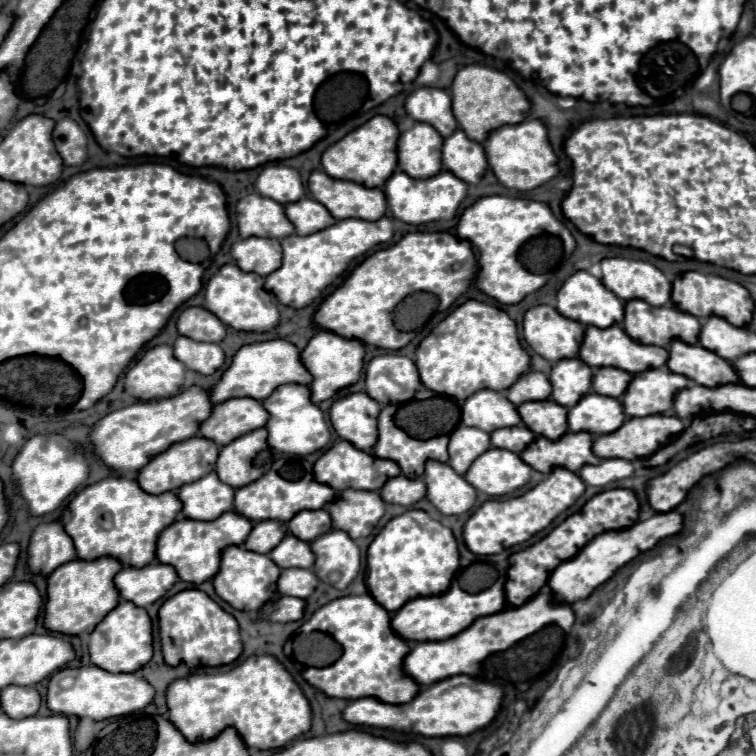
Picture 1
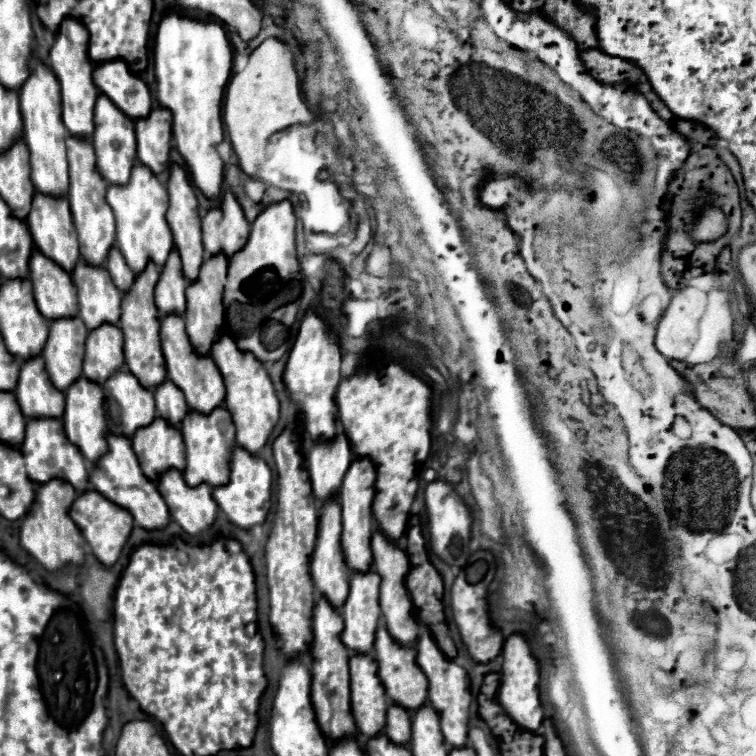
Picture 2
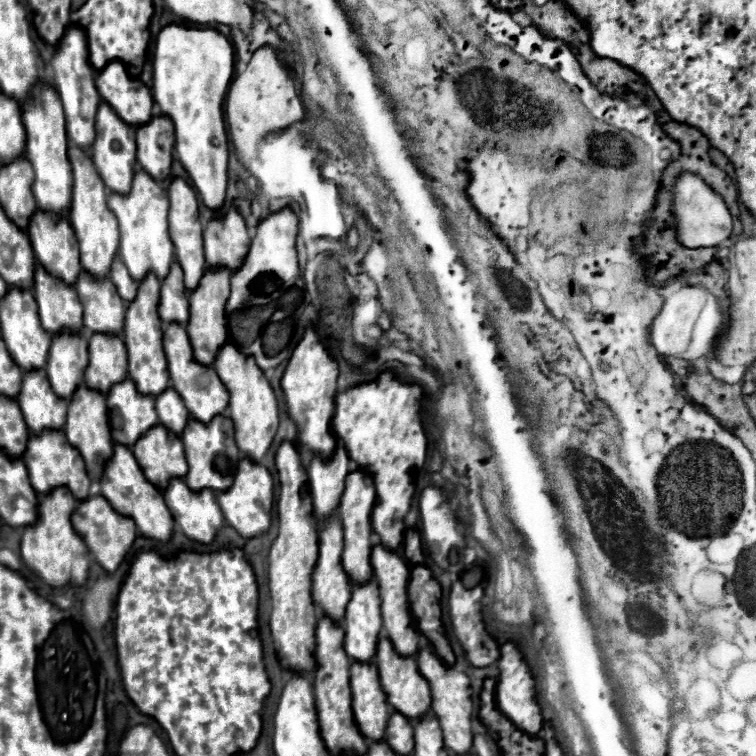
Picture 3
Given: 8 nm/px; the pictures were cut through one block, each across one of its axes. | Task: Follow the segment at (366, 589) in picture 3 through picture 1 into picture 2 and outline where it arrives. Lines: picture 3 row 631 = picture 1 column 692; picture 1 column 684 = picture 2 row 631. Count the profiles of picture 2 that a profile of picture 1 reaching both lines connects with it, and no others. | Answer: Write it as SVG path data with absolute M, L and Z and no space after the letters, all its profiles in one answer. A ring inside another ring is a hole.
M366 572L364 576L352 574L348 600L344 602L344 608L340 608L344 620L342 642L352 652L370 654L374 648L380 620L378 590L380 576L376 576L376 572Z

